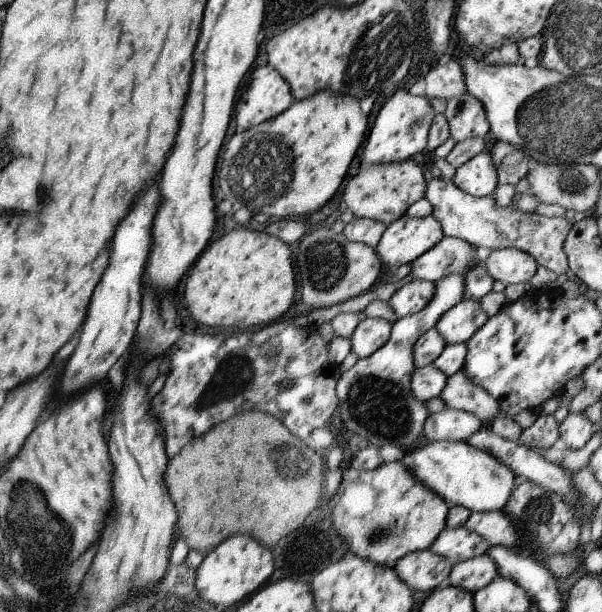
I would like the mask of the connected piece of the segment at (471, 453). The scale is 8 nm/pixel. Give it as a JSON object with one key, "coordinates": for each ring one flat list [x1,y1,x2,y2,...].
{"coordinates":[[431,442,406,451,401,462,412,470,412,476,420,484,428,486,449,506,468,508,471,512,503,510,519,482,506,464,468,442]]}

